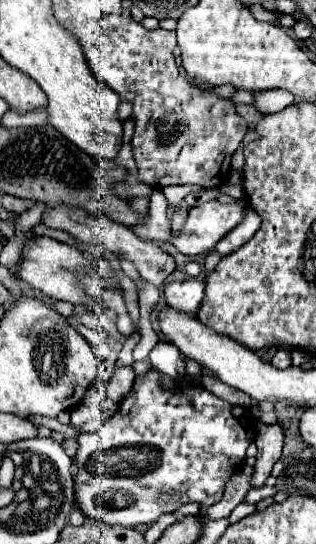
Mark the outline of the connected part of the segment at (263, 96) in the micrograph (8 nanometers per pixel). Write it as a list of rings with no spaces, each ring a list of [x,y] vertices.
[[[259,91],[255,93],[255,101],[253,101],[253,107],[267,115],[267,113],[275,113],[275,111],[281,111],[283,107],[287,107],[291,101],[295,101],[295,97],[287,91]]]

